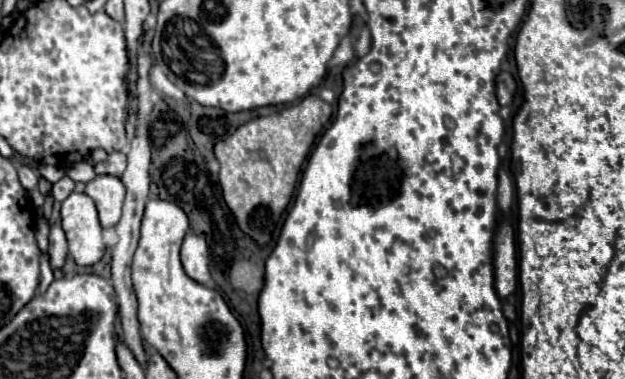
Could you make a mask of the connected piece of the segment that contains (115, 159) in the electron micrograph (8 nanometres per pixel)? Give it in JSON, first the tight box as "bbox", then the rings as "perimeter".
{"bbox":[96,153,126,177],"perimeter":[[[110,153],[108,159],[104,163],[98,163],[96,167],[96,173],[104,173],[104,175],[114,175],[114,177],[120,177],[126,169],[126,155],[124,153]]]}

